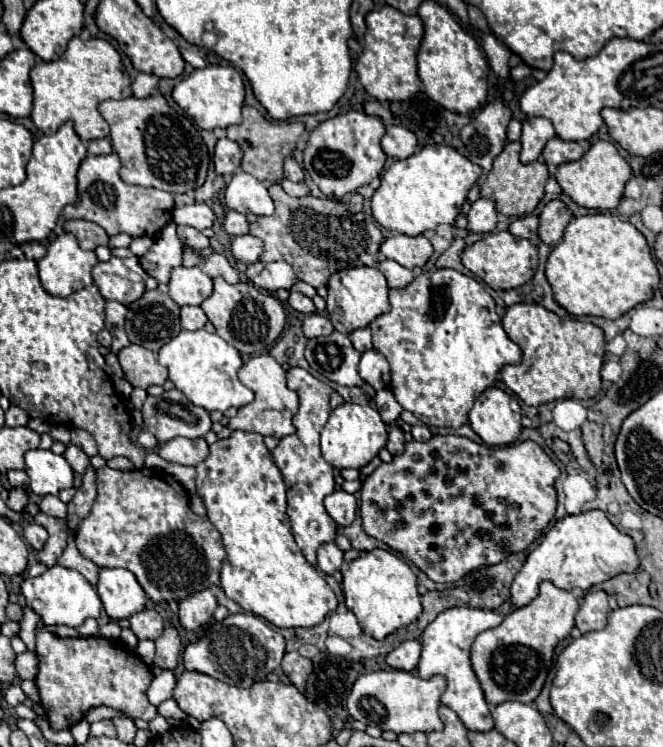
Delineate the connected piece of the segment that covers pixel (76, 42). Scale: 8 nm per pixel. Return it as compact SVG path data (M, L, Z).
M72 37L68 43L66 53L58 59L58 61L38 61L34 65L34 69L30 71L30 81L32 81L32 89L34 89L34 101L32 101L32 113L30 119L36 125L38 131L42 133L56 133L56 129L64 123L64 121L72 121L74 123L74 131L82 141L92 141L92 139L102 139L110 135L110 127L104 121L104 117L98 113L98 103L106 101L106 99L124 99L130 97L130 77L124 71L122 59L118 55L118 51L104 39L88 39L82 41L80 37Z

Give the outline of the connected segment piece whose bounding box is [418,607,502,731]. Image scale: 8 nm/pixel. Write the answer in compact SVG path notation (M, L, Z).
M454 607L442 611L422 633L422 657L418 663L418 675L422 679L432 675L444 675L448 679L448 689L442 695L442 703L448 705L470 731L490 731L494 729L494 719L490 715L488 703L484 701L482 687L470 663L470 647L478 633L492 629L502 623L502 617L490 609Z

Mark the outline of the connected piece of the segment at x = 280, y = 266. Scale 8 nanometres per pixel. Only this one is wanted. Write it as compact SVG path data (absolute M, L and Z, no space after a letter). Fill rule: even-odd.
M274 261L274 263L254 263L248 265L246 277L260 289L266 291L278 291L278 289L286 289L290 291L292 285L298 281L294 269L286 263L286 261Z

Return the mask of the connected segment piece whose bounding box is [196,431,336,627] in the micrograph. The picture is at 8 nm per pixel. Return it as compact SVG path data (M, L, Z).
M234 431L228 439L218 439L210 445L210 455L196 465L196 487L202 495L208 519L222 535L228 557L222 565L222 589L244 611L270 621L274 627L314 627L336 609L336 595L318 569L310 565L296 545L286 515L286 485L266 449L262 435L252 431Z

